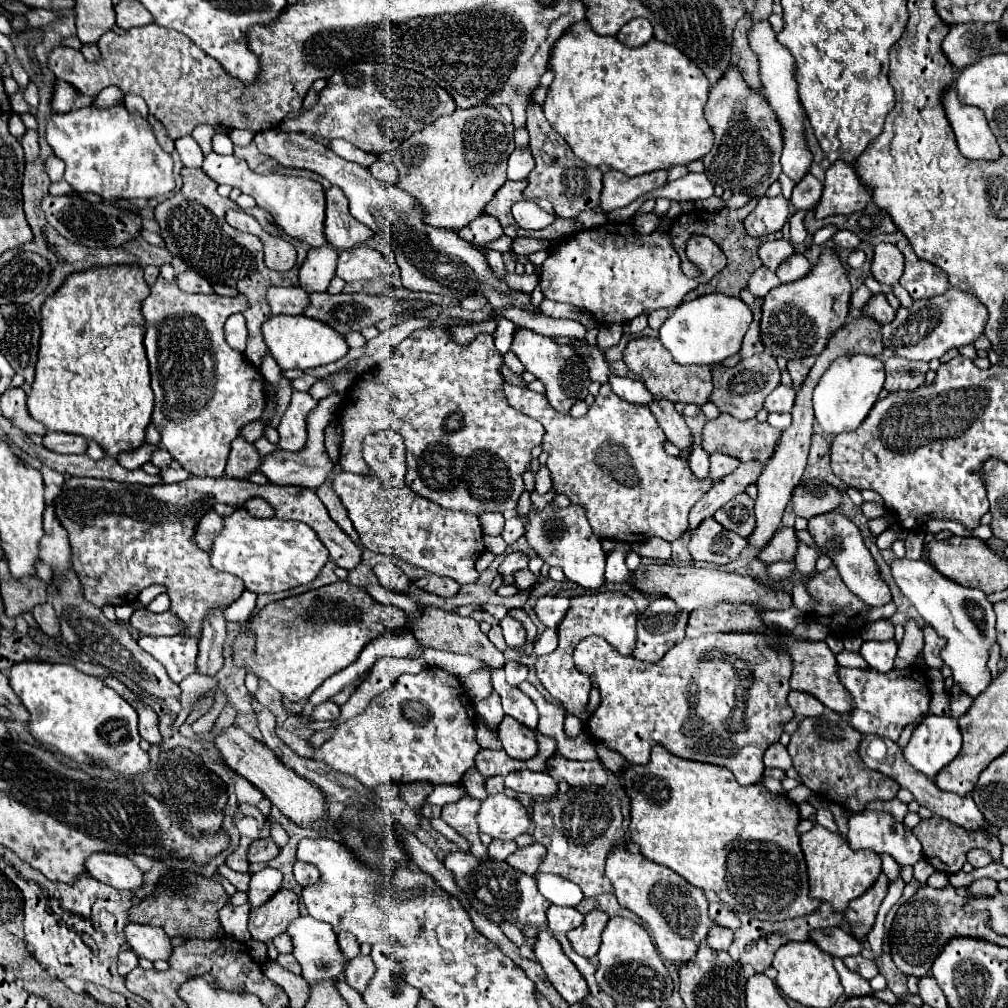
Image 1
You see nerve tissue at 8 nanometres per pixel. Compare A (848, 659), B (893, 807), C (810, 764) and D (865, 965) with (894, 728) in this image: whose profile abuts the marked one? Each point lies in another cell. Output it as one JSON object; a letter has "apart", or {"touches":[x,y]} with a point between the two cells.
{"A":{"touches":[854,667]},"B":"apart","C":{"touches":[855,727]},"D":"apart"}

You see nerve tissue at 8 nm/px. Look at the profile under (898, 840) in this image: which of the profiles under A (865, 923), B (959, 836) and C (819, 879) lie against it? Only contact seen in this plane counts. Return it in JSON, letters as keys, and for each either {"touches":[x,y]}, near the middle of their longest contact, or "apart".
{"A":"apart","B":{"touches":[918,841]},"C":{"touches":[861,848]}}

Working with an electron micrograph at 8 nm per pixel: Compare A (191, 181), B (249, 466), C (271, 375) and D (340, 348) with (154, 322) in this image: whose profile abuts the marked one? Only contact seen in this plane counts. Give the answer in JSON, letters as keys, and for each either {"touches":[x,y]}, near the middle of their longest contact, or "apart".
{"A":{"touches":[247,298]},"B":{"touches":[229,451]},"C":{"touches":[262,374]},"D":"apart"}

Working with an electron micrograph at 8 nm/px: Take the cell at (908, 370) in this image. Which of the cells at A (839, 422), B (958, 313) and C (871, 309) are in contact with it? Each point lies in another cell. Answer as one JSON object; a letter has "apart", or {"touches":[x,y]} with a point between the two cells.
{"A":{"touches":[884,374]},"B":{"touches":[910,358]},"C":"apart"}

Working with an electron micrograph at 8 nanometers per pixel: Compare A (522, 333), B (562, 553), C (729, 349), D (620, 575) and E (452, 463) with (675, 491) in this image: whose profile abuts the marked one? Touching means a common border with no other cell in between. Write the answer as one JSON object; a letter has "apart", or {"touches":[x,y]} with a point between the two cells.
{"A":{"touches":[553,406]},"B":{"touches":[586,520]},"C":"apart","D":{"touches":[623,542]},"E":{"touches":[522,412]}}

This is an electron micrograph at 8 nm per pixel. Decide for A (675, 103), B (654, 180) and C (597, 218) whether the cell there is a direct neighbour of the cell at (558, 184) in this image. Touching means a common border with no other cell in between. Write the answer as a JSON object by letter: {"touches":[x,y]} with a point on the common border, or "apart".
{"A":{"touches":[565,140]},"B":{"touches":[601,191]},"C":{"touches":[585,210]}}

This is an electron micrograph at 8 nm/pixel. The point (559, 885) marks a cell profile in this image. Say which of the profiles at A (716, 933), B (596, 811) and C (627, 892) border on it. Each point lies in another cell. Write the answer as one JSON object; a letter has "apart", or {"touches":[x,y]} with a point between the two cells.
{"A":"apart","B":{"touches":[564,878]},"C":"apart"}

